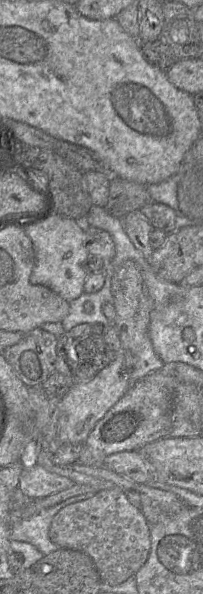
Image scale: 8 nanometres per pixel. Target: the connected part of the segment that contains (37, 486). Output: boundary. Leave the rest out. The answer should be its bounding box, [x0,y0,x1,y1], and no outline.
[18,460,74,499]

